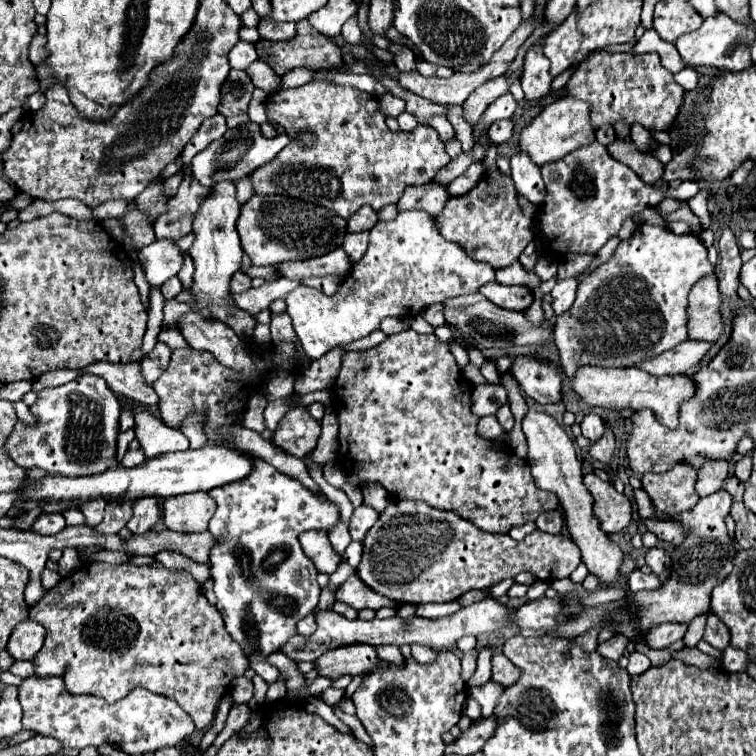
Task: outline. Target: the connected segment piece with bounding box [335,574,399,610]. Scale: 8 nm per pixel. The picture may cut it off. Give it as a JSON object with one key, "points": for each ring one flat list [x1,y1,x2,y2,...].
{"points":[[351,574,345,584,341,584,341,588,335,592,335,600,337,602,345,602,349,606,353,606,355,610,363,610,363,608,371,608,371,610,379,610,383,606,393,606,397,608,399,604,395,604,393,600,375,594,371,588,367,588,357,574]]}

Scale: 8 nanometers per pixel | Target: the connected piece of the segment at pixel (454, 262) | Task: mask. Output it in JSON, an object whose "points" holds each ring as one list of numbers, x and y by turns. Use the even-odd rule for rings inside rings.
{"points":[[411,210,397,214,389,222,375,224,369,250,353,264,351,274,345,276,335,296,297,286,285,302,303,350,309,358,317,360,337,344,347,344,379,330,381,320,387,316,417,316,435,302,477,292,493,280,495,270,491,266,471,260,459,244,447,242,427,212]]}

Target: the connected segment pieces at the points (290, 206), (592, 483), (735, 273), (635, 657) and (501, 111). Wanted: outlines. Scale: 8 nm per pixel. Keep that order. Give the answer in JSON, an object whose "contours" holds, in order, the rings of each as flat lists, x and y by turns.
{"contours":[[[251,196,241,208,237,220,237,232,243,252,249,254,257,266,273,266,287,260,307,260,323,256,335,248,341,248,347,234,347,220,335,212,287,196]],[[595,474,585,476,585,486,589,488,589,492,595,498,593,510,595,510,595,516,599,516,599,520,601,520,601,528,607,534,625,530,633,518,631,500,625,494,619,494,613,488,613,484,603,482]],[[723,226,721,238,719,238,719,290,725,296,737,296,737,282,739,282,739,270,741,270,741,256,737,238,731,232,729,226]],[[631,652,631,654,629,654,629,666,627,666,627,672,629,672,631,676,643,674,649,666,651,666,651,662,649,662,649,658,647,658,645,654,641,654,641,652]],[[513,94,499,96,499,98,497,98,497,100,495,100,487,110,485,110,485,114,481,116,479,124,473,128,473,136,475,136,475,140,477,140,477,136,479,136,483,130,487,130,495,120,511,118,513,112,515,112,515,108,517,108,517,102,515,102]]]}

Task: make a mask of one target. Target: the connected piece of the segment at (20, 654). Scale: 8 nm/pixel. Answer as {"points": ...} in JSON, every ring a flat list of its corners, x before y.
{"points":[[23,620,13,628,7,650,15,660,33,660,45,640,45,628,35,620]]}

